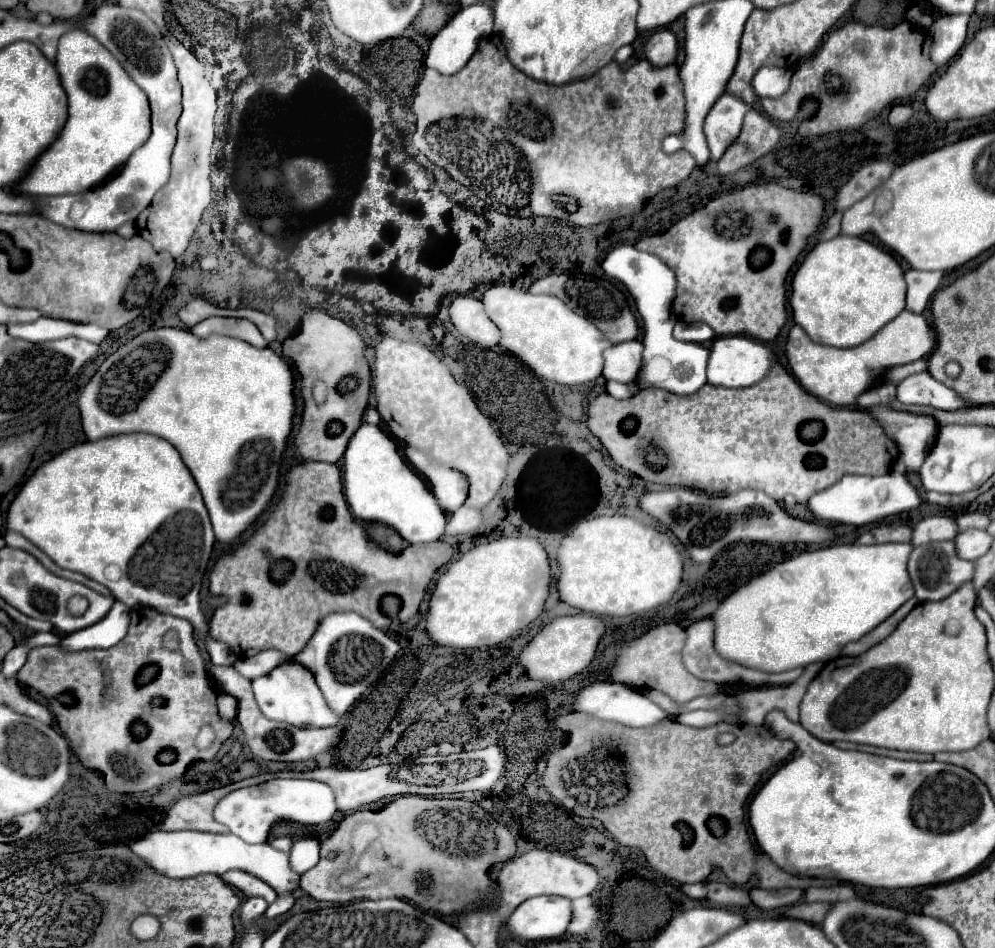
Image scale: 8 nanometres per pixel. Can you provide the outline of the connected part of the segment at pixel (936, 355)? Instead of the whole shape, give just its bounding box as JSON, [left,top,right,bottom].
[928,350,948,382]

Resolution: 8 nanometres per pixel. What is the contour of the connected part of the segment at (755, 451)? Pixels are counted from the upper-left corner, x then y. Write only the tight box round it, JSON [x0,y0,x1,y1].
[588,358,898,502]

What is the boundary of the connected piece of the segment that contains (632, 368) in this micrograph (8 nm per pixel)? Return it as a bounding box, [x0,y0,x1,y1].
[604,342,642,382]

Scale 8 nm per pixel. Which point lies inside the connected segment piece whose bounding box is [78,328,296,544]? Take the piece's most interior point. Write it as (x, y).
(215, 400)

